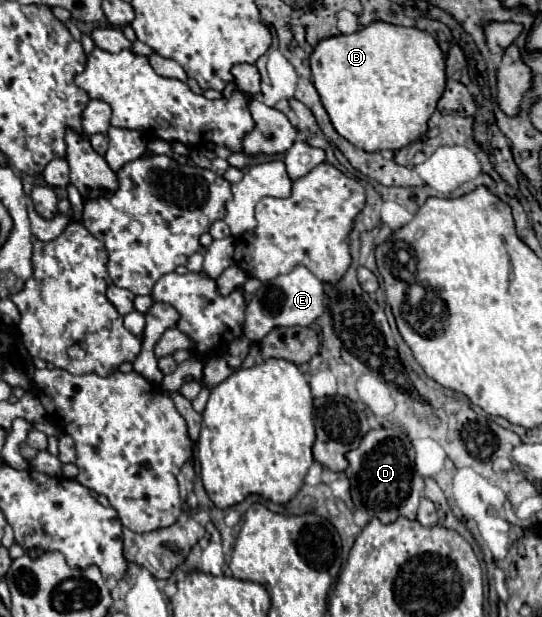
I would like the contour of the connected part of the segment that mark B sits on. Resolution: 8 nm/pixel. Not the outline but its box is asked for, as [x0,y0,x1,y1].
[311,20,445,152]

